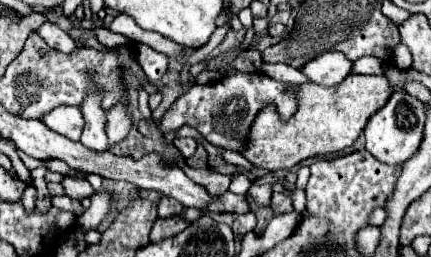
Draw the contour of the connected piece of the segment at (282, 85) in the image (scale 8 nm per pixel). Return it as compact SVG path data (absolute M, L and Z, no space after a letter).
M232 74L214 84L196 84L188 92L184 92L174 104L170 106L170 122L168 124L188 124L194 126L204 140L212 146L232 152L244 152L248 146L248 134L252 128L254 118L266 106L274 106L276 112L288 120L294 116L296 110L296 96L294 86L288 82L278 82L266 74Z

